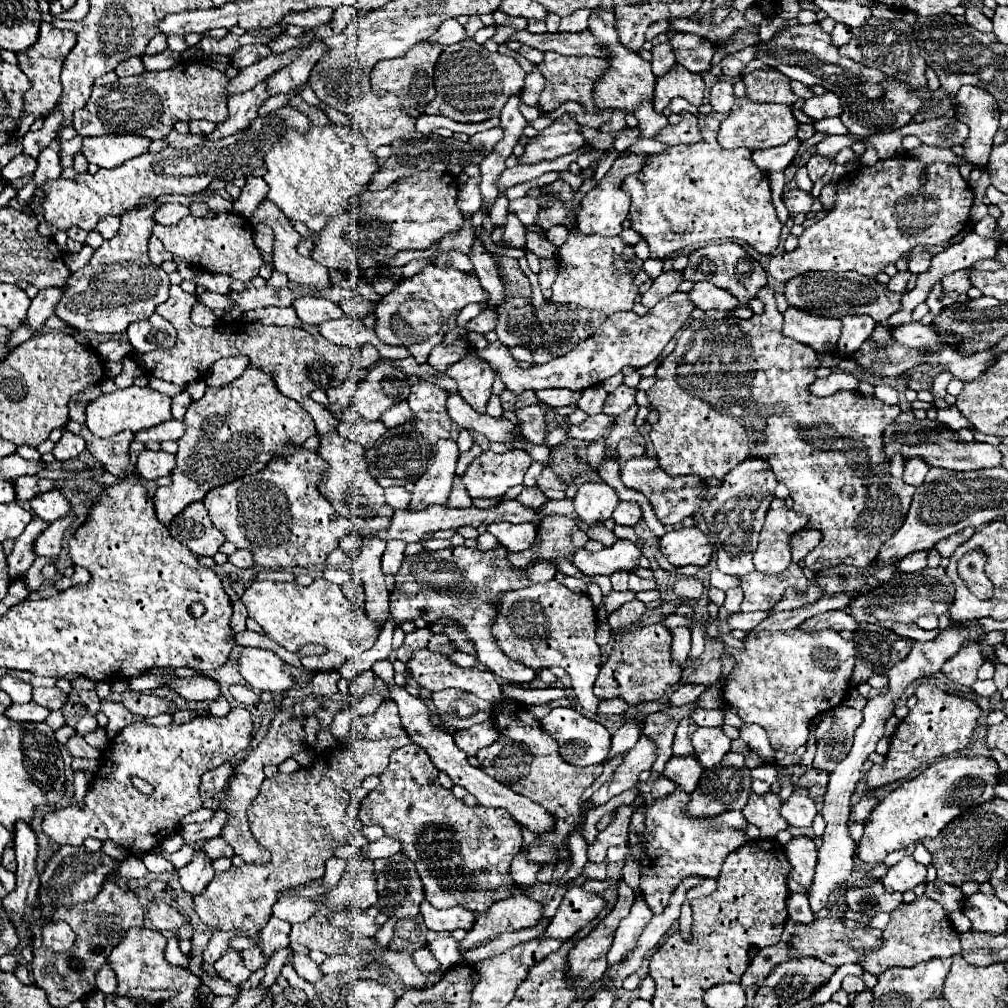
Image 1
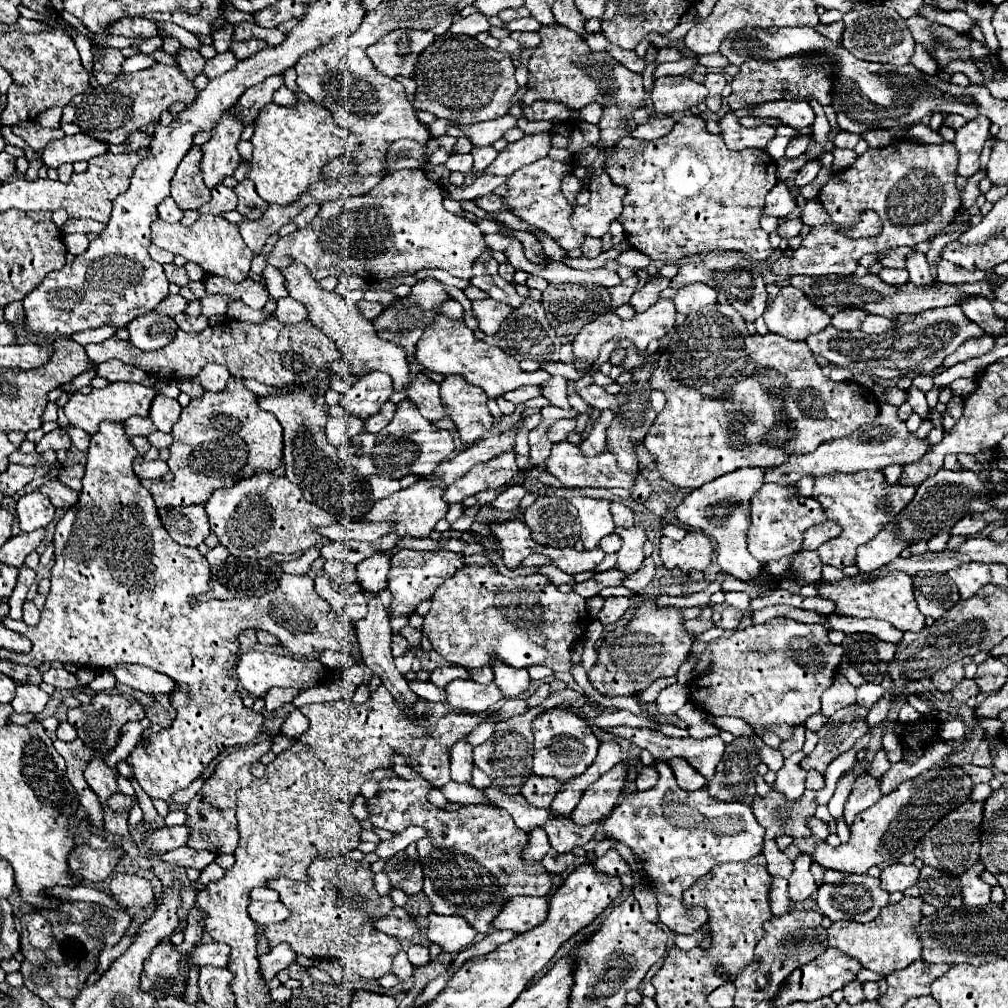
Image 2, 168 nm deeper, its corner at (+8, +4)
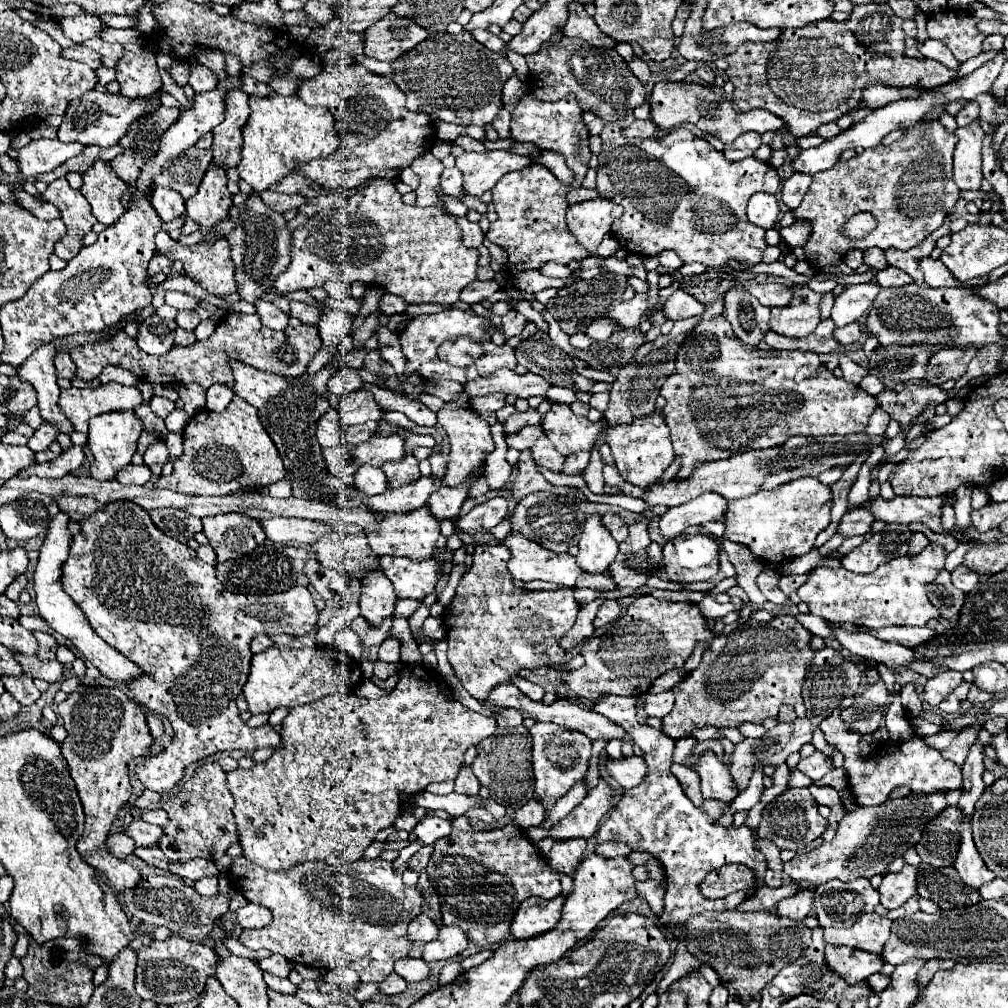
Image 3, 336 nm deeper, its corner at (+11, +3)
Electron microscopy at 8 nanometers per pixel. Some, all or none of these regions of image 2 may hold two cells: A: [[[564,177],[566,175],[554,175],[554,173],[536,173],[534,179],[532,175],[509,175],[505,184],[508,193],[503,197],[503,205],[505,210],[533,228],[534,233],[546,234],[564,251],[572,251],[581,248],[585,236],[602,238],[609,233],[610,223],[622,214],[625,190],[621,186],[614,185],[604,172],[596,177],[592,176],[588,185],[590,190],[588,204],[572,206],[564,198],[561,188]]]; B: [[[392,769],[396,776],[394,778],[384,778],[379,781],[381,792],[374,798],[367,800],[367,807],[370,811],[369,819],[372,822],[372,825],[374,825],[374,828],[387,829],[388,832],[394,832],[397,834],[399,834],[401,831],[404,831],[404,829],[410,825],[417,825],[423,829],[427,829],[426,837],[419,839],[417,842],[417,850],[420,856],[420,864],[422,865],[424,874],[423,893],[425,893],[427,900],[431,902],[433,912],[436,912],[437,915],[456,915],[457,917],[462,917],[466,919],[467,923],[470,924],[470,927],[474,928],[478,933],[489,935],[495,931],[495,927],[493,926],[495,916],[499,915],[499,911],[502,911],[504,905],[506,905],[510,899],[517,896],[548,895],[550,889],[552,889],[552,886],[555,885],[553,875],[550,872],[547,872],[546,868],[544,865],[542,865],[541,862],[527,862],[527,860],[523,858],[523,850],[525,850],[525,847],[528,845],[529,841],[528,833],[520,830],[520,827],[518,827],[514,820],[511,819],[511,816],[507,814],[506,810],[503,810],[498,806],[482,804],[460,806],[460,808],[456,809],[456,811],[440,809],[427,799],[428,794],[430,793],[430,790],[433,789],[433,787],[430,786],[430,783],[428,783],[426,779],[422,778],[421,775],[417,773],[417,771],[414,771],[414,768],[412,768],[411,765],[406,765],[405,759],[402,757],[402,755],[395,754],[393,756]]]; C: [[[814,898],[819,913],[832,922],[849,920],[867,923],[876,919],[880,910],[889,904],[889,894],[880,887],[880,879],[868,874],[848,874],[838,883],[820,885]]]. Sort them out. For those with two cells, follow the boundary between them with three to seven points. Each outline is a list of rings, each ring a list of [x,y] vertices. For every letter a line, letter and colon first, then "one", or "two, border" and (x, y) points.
A: two, border (573, 206), (570, 224), (584, 236)
B: one
C: one

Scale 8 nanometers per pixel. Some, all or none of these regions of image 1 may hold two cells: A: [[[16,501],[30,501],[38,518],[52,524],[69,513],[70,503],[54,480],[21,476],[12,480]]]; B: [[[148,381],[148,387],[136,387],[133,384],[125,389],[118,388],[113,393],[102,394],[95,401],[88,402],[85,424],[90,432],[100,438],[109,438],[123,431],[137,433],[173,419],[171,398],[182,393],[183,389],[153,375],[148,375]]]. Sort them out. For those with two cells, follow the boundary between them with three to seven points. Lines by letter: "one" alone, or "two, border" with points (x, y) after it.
A: two, border (57, 487), (39, 492), (29, 500)
B: two, border (148, 386), (165, 392), (170, 398)

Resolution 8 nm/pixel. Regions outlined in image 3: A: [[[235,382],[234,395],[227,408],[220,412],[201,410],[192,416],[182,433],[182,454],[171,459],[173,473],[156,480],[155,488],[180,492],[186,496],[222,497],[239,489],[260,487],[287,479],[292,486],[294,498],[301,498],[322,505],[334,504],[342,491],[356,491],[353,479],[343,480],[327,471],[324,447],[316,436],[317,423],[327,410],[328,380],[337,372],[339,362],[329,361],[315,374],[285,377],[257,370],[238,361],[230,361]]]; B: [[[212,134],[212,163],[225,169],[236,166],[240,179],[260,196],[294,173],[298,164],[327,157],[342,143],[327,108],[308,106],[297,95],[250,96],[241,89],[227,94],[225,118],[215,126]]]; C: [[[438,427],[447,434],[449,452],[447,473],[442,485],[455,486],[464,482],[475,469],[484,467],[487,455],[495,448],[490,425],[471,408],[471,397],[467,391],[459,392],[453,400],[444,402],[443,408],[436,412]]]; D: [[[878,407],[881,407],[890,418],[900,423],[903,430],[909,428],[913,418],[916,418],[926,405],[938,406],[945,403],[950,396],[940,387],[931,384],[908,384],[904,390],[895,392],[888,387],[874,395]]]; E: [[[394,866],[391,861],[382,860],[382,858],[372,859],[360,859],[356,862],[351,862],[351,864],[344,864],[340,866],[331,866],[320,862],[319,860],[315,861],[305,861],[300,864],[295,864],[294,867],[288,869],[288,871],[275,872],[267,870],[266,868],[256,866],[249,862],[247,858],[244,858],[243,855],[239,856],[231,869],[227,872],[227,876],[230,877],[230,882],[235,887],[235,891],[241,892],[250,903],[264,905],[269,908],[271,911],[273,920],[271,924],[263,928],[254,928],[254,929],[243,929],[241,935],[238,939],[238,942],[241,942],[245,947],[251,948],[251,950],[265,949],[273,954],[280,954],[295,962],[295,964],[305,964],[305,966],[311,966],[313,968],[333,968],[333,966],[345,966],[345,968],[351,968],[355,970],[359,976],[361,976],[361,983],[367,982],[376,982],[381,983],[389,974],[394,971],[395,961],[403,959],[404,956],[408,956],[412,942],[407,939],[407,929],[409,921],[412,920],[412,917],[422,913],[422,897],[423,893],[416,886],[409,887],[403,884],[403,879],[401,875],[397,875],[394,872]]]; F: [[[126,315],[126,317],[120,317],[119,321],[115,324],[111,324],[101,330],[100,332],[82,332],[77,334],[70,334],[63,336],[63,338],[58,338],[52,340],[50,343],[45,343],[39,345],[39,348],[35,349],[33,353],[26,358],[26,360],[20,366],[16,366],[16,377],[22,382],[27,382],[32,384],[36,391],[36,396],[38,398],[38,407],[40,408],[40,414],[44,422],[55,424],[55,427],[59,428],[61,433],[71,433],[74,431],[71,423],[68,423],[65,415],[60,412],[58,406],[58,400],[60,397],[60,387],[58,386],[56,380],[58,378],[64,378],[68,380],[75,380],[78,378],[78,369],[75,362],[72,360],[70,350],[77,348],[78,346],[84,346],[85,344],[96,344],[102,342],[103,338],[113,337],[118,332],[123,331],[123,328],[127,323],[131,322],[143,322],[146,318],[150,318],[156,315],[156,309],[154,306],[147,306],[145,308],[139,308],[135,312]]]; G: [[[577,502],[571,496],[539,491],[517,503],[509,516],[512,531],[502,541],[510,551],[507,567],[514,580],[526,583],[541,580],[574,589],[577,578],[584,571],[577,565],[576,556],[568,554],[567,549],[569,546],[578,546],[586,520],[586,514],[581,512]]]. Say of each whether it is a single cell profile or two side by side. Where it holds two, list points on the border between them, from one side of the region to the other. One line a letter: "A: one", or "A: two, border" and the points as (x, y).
A: two, border (234, 394), (240, 395), (258, 412), (258, 418), (278, 452), (286, 477)
B: two, border (250, 96), (248, 100), (249, 115), (242, 127), (241, 151), (236, 165)
C: one
D: one
E: one
F: two, border (69, 351), (61, 350), (53, 359), (54, 373), (57, 376)
G: two, border (511, 531), (519, 531), (529, 539), (552, 551), (566, 552)

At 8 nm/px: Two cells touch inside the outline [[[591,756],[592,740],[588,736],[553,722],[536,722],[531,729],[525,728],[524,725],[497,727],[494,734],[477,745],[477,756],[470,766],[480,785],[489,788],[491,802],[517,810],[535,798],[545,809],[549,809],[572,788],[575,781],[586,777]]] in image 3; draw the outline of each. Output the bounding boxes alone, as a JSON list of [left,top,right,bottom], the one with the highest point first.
[[529,722,592,809],[470,725,534,810]]

